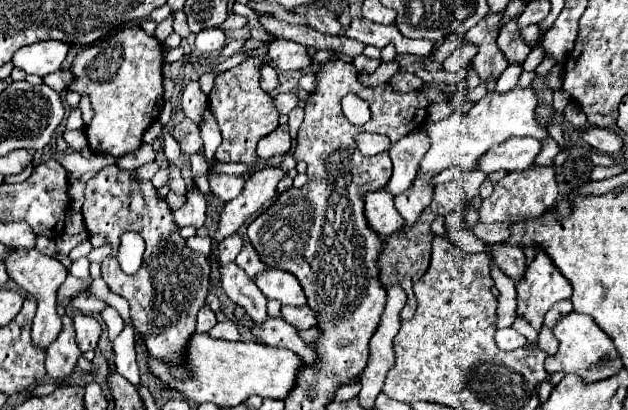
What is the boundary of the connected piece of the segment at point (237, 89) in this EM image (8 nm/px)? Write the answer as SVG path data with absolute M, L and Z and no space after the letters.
M251 57L241 65L215 77L213 91L209 93L209 109L221 129L221 145L215 151L215 161L253 163L257 141L279 127L279 113L273 109L273 97L259 87L259 69L265 59Z

